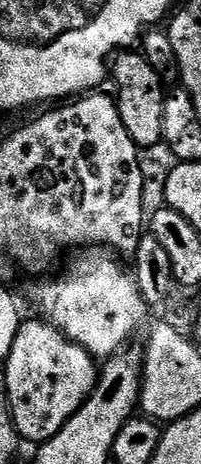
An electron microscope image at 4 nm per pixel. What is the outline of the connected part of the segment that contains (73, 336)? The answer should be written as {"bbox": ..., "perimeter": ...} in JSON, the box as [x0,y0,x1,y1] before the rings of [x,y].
{"bbox":[34,247,148,359],"perimeter":[[[94,247],[79,253],[82,254],[75,259],[71,273],[64,274],[59,281],[40,282],[34,297],[42,312],[41,320],[57,327],[69,341],[84,347],[95,359],[105,359],[119,352],[145,323],[148,306],[140,295],[138,282],[113,252]]]}

